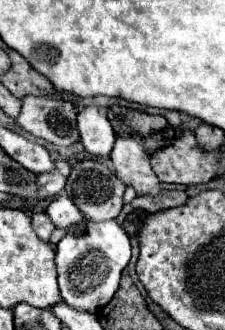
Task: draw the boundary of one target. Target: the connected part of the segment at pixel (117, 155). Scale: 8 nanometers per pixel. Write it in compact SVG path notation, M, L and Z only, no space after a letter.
M118 137L110 159L116 167L116 177L126 185L134 185L138 195L158 197L162 193L162 185L150 167L150 157L136 137Z

